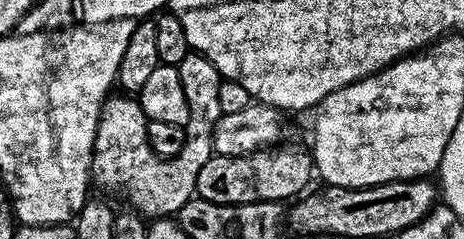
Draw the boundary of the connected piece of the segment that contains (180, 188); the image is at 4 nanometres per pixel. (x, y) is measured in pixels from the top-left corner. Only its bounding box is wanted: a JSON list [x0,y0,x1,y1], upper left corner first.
[90,53,223,221]

